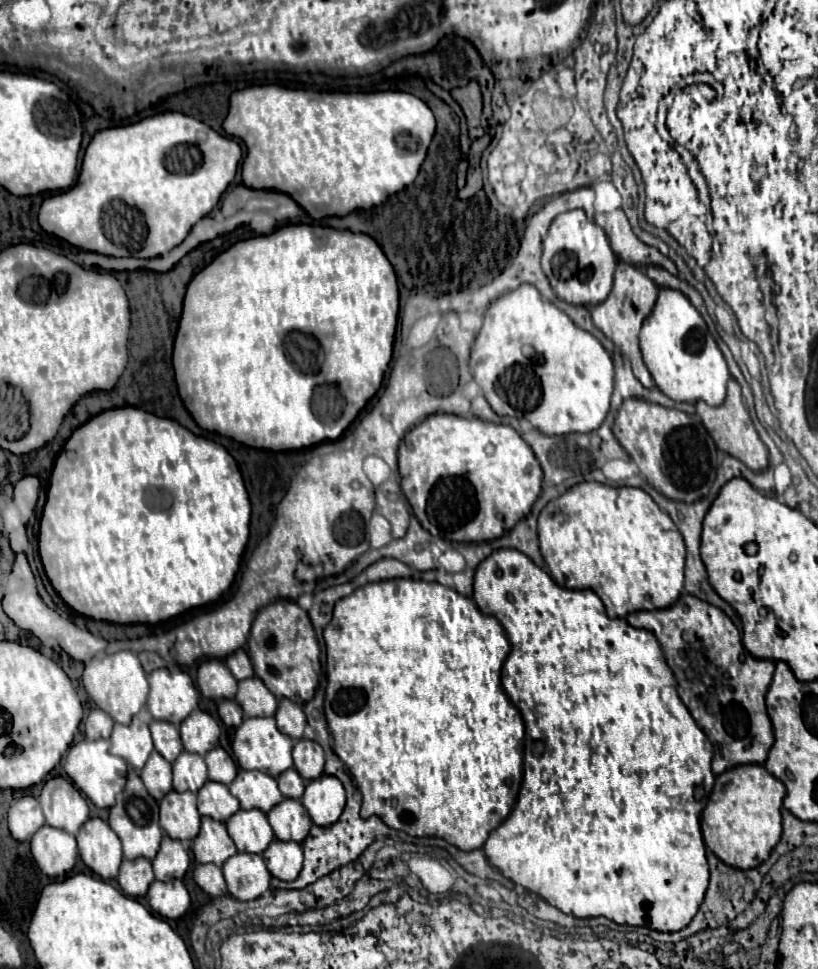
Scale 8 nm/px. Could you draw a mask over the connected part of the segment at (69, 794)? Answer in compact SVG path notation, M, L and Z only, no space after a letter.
M57 776L43 784L39 796L45 822L55 828L63 828L69 834L77 834L81 824L89 820L89 806L85 796L71 784L71 780Z

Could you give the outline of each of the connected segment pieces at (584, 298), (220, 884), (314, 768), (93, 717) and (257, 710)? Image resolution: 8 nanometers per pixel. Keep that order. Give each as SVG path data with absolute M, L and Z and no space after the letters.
M577 208L573 212L561 212L561 216L555 216L555 220L551 222L549 232L543 238L541 266L559 298L569 304L591 308L595 304L601 304L609 296L617 256L613 254L603 228L587 220L585 212Z
M197 864L193 870L193 880L197 882L199 888L203 888L211 896L227 894L223 872L215 864Z
M305 738L297 740L293 746L293 764L305 780L319 778L325 766L323 748L315 740L305 740Z
M99 708L91 710L85 722L85 736L87 740L97 740L97 738L109 738L113 730L113 720L109 714L101 712Z
M257 676L249 680L239 680L235 702L243 708L245 716L273 716L277 710L277 698Z

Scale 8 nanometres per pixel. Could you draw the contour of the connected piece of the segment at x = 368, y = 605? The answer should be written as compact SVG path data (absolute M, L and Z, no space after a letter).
M393 578L381 582L369 582L335 604L333 620L325 632L327 646L327 690L325 690L325 718L333 736L333 750L343 760L351 778L355 780L363 804L361 816L379 816L387 826L403 830L411 836L439 836L461 850L483 848L489 832L497 828L505 816L509 816L523 780L523 718L519 710L507 698L501 686L501 666L511 646L505 630L495 616L483 614L473 600L461 596L453 588L439 582L425 582L415 578Z

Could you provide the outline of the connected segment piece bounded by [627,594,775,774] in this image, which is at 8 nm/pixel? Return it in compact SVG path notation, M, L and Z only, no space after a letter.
M681 594L677 602L669 608L631 612L627 616L627 622L635 628L645 628L657 636L665 652L665 660L677 678L679 698L713 744L713 772L721 774L739 764L763 764L767 760L769 748L773 746L773 726L765 710L765 694L769 690L775 664L771 660L753 658L749 652L745 652L741 634L729 620L729 616L725 616L725 612L721 612L719 608L713 608L713 604L697 600L697 596Z

